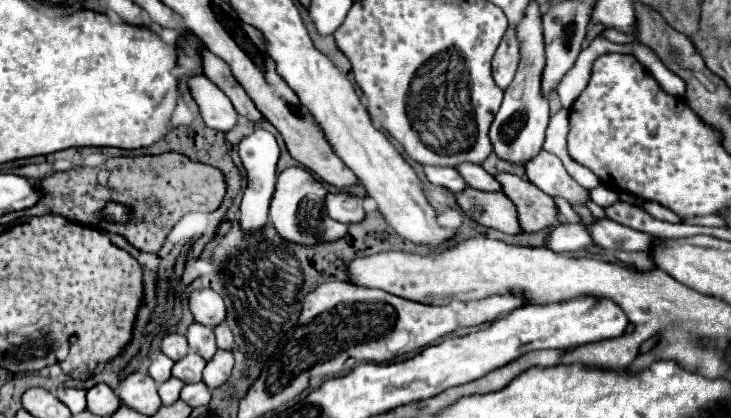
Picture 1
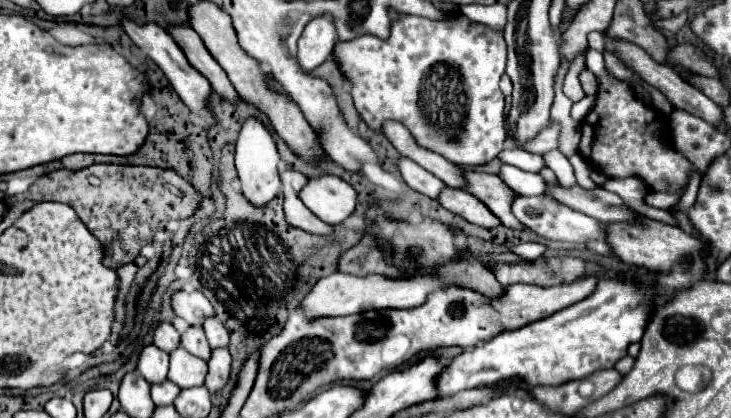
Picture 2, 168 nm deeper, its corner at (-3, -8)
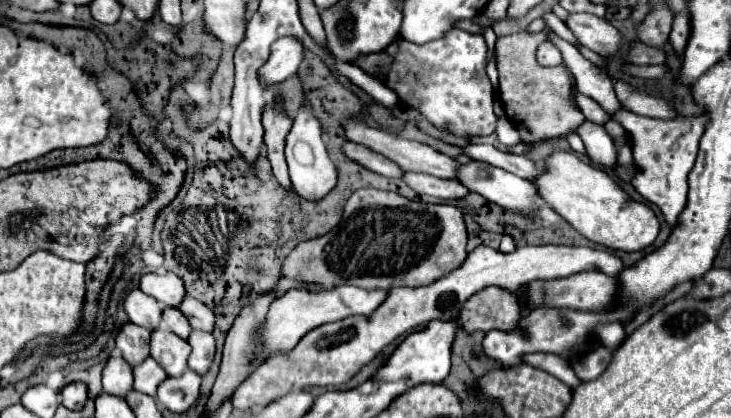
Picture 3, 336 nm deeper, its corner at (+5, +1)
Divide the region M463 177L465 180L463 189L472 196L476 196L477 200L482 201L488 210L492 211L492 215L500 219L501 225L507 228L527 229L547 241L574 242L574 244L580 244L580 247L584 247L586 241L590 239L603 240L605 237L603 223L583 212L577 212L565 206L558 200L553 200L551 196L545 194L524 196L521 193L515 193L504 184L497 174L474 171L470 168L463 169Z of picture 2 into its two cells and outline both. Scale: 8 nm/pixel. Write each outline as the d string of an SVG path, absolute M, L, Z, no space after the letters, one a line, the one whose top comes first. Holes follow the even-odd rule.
M464 168L463 177L463 189L482 201L488 210L492 211L492 215L500 219L501 225L514 230L525 229L525 226L512 215L512 201L517 193L510 190L500 176Z
M517 193L512 201L512 215L525 226L525 229L554 243L557 243L556 240L562 240L562 242L574 242L574 244L584 247L586 241L590 239L603 240L605 237L604 225L599 220L591 218L583 212L577 212L545 194L524 196Z

